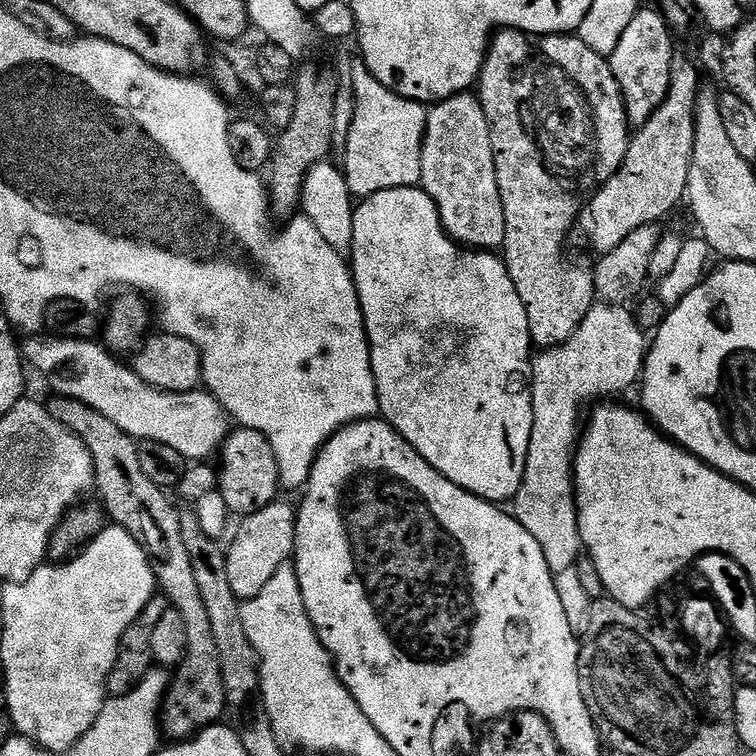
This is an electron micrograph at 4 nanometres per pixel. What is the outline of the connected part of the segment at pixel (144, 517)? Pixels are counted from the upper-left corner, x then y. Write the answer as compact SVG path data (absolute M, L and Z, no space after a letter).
M53 395L51 399L52 401L47 401L46 404L49 414L58 422L62 422L62 426L66 426L66 430L70 430L75 436L82 438L86 450L90 450L96 475L94 488L97 493L100 491L98 500L107 519L115 527L126 530L126 534L133 536L144 547L150 566L154 570L157 589L168 599L169 605L176 612L182 614L182 622L186 622L186 654L175 669L176 676L174 672L171 677L168 691L164 693L164 703L160 706L159 718L161 733L169 741L183 742L197 736L204 728L211 728L213 724L219 724L225 719L226 690L218 662L218 646L214 646L214 630L210 626L210 614L206 614L202 593L198 590L194 570L190 567L190 553L186 551L186 542L182 542L180 512L168 501L169 493L146 478L139 457L140 445L133 438L131 432L114 426L114 422L110 422L110 418L102 418L102 414L98 414L98 410L90 410L90 406L86 406L74 398Z

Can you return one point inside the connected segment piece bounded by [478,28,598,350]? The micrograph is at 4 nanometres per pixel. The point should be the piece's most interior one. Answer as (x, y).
(557, 293)

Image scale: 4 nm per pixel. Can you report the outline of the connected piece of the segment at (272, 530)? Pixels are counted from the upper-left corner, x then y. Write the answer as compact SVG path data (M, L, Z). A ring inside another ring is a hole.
M280 503L267 504L266 507L258 510L253 516L243 517L241 524L244 525L237 530L232 545L227 545L228 565L226 566L226 574L230 574L230 590L234 590L234 594L241 602L258 595L262 590L262 586L266 586L266 582L270 582L270 578L274 578L274 574L278 574L278 566L287 564L293 559L296 550L297 509L293 505L291 508L288 504Z

